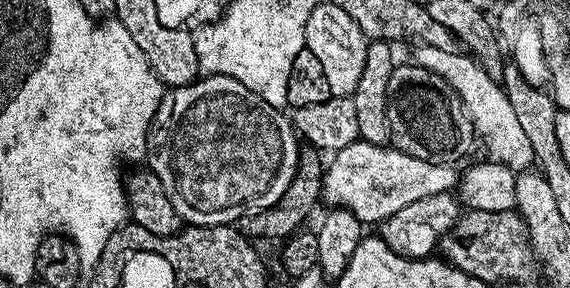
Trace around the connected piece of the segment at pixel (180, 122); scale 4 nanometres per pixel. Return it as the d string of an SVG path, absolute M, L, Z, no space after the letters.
M205 74L186 87L171 88L166 101L156 110L146 163L158 181L162 181L166 197L170 197L185 224L194 227L235 224L274 206L278 197L286 193L300 170L302 147L289 116L284 114L281 108L270 106L234 77Z

